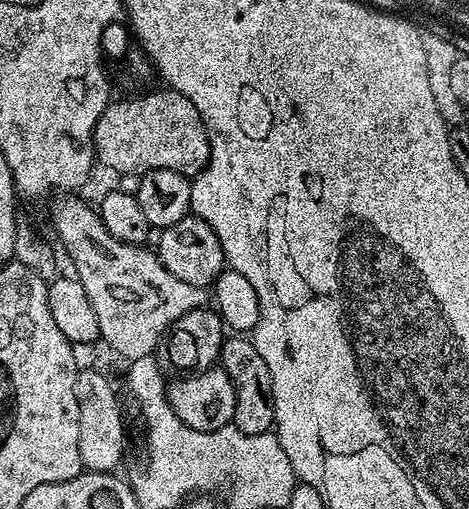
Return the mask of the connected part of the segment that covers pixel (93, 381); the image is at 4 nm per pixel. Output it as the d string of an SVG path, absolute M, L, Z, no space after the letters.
M80 370L75 386L77 393L77 445L81 448L81 461L89 471L116 470L115 466L123 459L127 447L127 431L123 428L123 407L115 387L99 371Z

